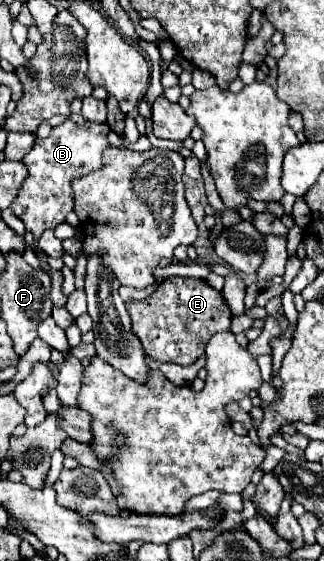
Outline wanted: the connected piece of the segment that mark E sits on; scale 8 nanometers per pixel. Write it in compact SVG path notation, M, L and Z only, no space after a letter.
M178 276L164 280L150 298L128 302L126 308L132 318L132 330L140 338L146 354L158 362L174 362L182 366L194 364L204 354L208 340L216 332L230 330L232 320L222 294L206 280Z

